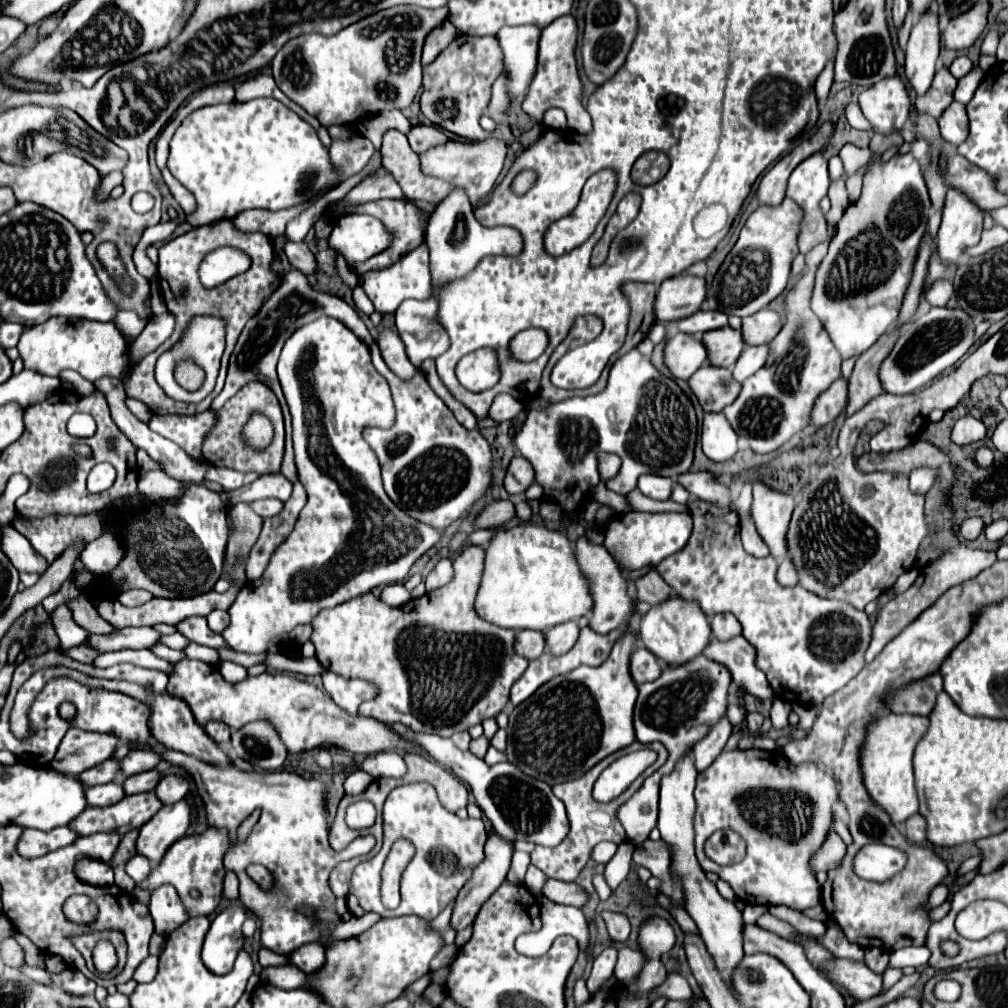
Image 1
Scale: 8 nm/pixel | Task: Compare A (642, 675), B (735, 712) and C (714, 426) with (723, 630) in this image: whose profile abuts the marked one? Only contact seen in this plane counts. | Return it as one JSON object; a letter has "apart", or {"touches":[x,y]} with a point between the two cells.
{"A":"apart","B":"apart","C":"apart"}

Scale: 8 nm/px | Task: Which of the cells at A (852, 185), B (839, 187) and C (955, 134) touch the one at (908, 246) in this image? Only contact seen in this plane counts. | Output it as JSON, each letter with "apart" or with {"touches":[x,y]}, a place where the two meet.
{"A":{"touches":[861,187]},"B":{"touches":[843,213]},"C":"apart"}

